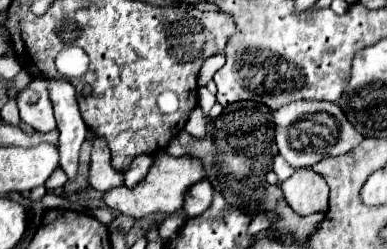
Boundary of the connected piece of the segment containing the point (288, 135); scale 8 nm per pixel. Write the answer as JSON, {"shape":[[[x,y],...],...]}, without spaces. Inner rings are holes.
{"shape":[[[294,101],[274,113],[276,145],[280,155],[292,167],[312,167],[326,157],[338,157],[352,151],[364,137],[352,129],[344,111],[328,101]]]}

